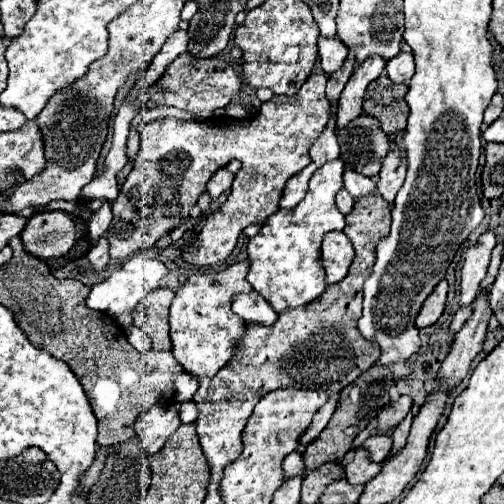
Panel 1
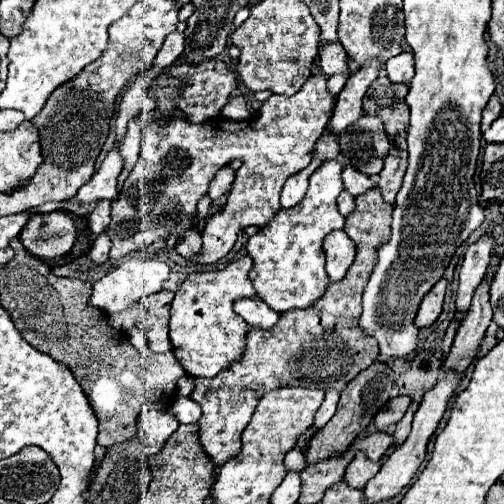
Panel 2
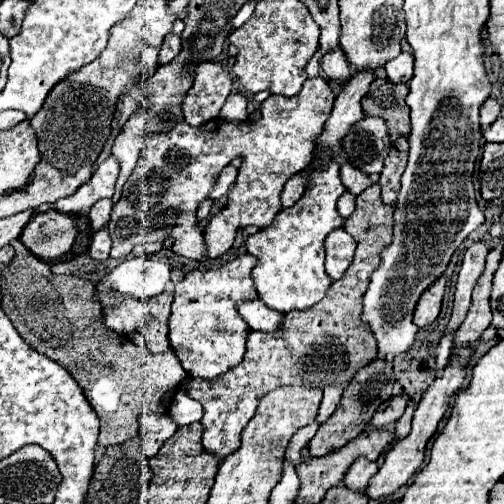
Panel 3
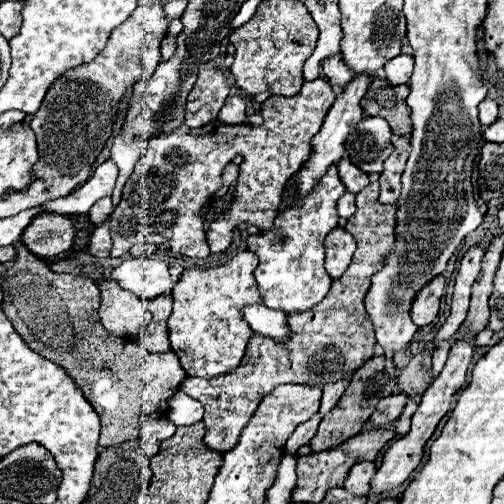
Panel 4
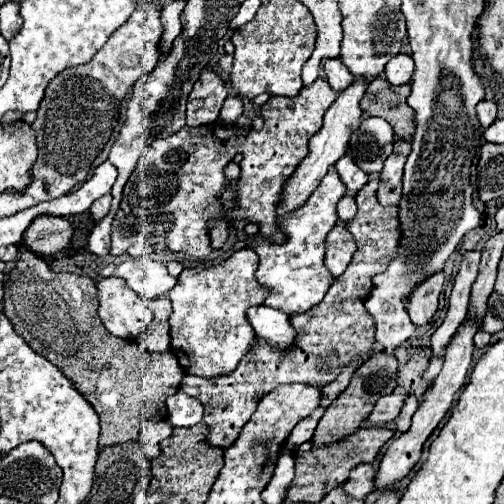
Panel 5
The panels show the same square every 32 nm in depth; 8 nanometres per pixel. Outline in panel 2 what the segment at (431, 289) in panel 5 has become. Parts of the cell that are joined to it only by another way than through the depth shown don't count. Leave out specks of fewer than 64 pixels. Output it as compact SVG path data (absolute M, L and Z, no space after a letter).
M446 278L438 280L434 284L434 288L424 296L424 300L420 302L420 308L418 308L418 314L414 318L414 324L418 328L424 328L424 326L430 326L442 312L442 302L444 302L444 292L446 292Z

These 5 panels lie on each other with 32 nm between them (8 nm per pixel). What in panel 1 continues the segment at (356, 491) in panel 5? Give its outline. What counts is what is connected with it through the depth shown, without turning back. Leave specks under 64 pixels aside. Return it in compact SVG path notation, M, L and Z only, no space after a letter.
M358 446L352 452L352 460L348 460L344 472L346 472L346 480L352 486L358 486L358 484L366 484L368 480L372 480L380 472L380 468L382 468L382 464L376 464L372 460L368 460L366 450Z

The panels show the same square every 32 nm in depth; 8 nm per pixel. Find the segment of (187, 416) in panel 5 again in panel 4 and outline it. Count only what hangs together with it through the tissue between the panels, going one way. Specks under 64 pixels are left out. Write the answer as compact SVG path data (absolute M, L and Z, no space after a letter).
M178 390L172 400L168 400L168 418L174 426L192 426L202 420L204 408L198 400L190 398L182 390Z

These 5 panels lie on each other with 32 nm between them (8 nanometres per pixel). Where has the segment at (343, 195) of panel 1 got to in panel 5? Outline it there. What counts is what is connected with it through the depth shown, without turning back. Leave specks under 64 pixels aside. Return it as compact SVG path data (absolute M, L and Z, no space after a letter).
M346 194L340 202L338 202L338 218L342 222L350 222L352 216L356 216L356 202L354 202L354 196L352 194Z

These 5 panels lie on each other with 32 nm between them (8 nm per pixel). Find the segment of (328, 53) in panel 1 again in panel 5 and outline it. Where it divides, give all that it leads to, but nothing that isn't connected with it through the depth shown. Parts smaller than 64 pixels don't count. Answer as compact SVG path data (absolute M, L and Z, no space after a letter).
M340 58L324 60L324 74L334 92L344 92L354 82L354 76L348 72L348 68L344 68Z

